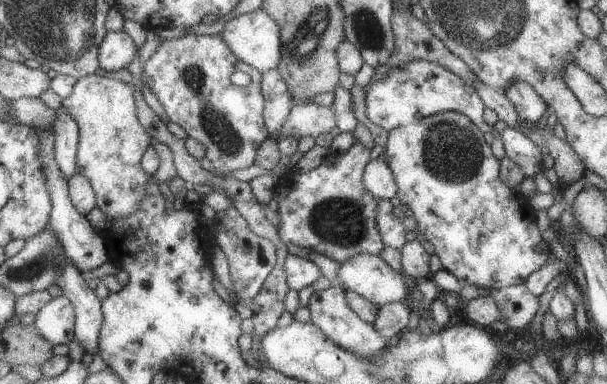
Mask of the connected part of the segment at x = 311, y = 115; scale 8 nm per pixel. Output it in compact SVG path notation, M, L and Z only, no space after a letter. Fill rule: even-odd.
M305 102L297 104L292 108L286 124L278 132L278 136L272 136L276 142L282 140L282 136L296 136L298 140L302 137L315 137L328 134L335 126L334 110L332 106Z

